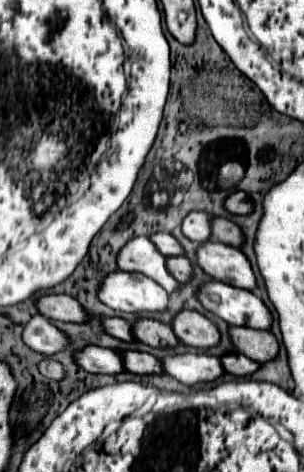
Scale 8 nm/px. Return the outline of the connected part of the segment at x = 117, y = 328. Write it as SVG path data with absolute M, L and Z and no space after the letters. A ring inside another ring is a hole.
M106 317L102 319L102 327L108 335L116 337L116 339L122 339L122 341L132 341L132 327L130 323L126 323L124 319L118 319L118 317Z

